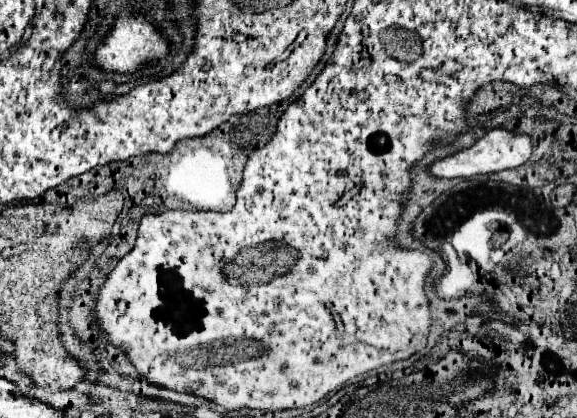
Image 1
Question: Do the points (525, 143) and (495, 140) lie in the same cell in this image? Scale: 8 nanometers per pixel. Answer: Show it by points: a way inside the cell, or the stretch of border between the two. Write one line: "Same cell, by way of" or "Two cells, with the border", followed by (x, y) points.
Same cell, by way of (510, 141)

